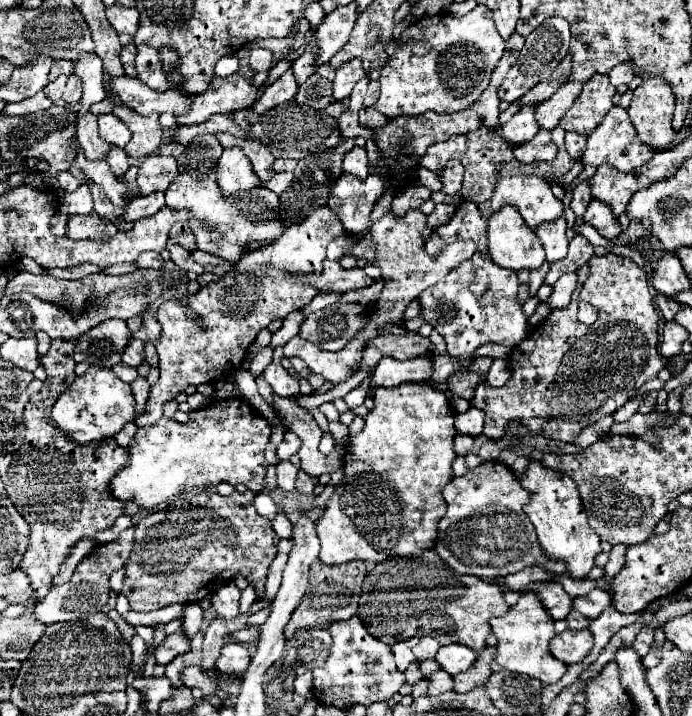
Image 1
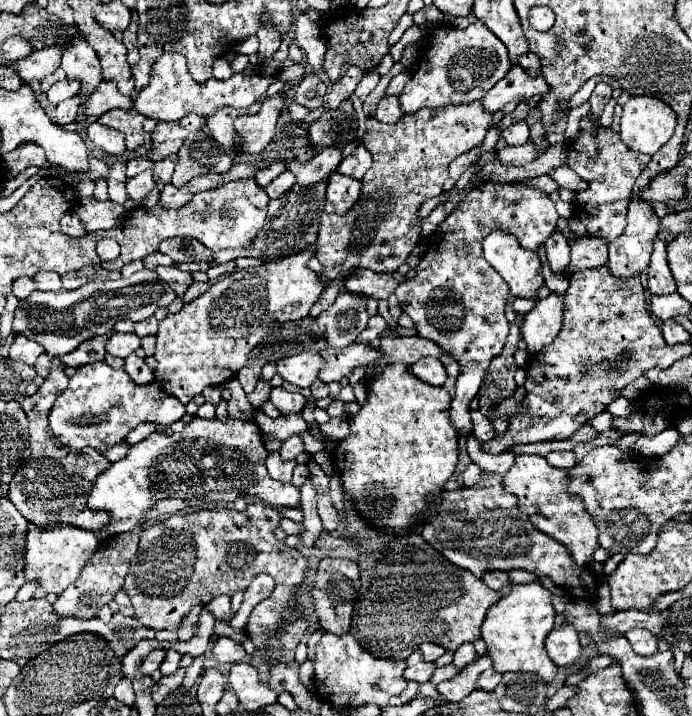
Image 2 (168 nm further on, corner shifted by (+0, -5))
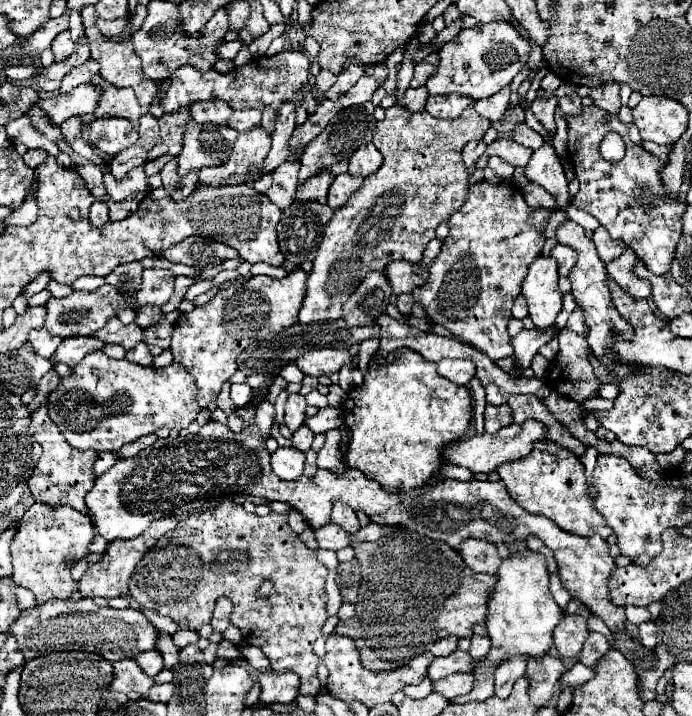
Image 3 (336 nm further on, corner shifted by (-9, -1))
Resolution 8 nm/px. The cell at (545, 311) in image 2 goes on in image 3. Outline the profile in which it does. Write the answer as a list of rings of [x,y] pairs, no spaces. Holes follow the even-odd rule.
[[[553,325],[545,331],[537,329],[537,327],[535,329],[523,329],[519,335],[515,335],[511,343],[513,343],[513,349],[515,349],[513,355],[517,357],[517,365],[521,369],[527,369],[531,365],[533,355],[539,351],[541,345],[545,345],[553,339],[555,331],[557,331],[557,325]]]

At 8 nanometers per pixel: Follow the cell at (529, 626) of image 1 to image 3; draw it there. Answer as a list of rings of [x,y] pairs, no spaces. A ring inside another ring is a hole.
[[[531,551],[529,555],[511,555],[503,559],[501,569],[497,573],[495,591],[489,597],[489,613],[487,613],[487,631],[491,639],[491,651],[471,663],[475,669],[479,663],[501,665],[503,661],[525,655],[525,657],[545,657],[553,645],[553,629],[563,619],[563,609],[555,603],[549,591],[549,569],[545,557],[541,553]]]

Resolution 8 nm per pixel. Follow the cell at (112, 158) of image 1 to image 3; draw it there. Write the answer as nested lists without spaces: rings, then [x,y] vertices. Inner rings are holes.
[[[161,155],[161,157],[153,159],[153,161],[147,161],[144,165],[144,171],[147,175],[155,175],[155,173],[159,173],[161,167],[165,167],[165,163],[171,161],[171,159],[173,159],[171,155]]]

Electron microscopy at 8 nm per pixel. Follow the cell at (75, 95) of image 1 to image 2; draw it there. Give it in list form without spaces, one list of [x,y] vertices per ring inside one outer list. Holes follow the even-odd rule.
[[[76,99],[62,101],[62,103],[56,107],[56,123],[58,123],[58,125],[74,123],[74,121],[76,121],[76,115],[78,115],[76,109],[78,109],[78,101],[76,101]]]

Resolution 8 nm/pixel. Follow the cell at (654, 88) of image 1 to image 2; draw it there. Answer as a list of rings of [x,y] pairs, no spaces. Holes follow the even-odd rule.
[[[630,97],[620,119],[622,141],[640,153],[654,155],[674,133],[676,113],[656,97]]]

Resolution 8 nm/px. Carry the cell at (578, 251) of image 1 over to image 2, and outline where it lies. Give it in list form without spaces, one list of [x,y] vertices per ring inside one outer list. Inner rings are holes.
[[[582,237],[572,243],[572,261],[568,265],[570,273],[594,269],[608,263],[608,243],[594,237]]]

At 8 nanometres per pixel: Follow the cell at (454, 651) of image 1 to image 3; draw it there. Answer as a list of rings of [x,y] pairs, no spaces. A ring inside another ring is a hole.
[[[473,635],[471,637],[471,647],[469,647],[469,653],[473,659],[479,659],[479,657],[485,657],[487,649],[491,647],[491,641],[489,637],[483,637],[483,635]]]

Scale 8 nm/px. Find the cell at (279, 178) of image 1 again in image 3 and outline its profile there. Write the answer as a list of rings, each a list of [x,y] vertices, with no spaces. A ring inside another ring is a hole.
[[[285,161],[273,171],[273,185],[265,195],[271,197],[271,201],[281,209],[291,207],[299,183],[297,175],[299,175],[299,161]]]

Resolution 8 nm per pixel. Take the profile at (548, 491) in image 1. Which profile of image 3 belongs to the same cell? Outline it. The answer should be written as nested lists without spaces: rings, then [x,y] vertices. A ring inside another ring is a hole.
[[[535,441],[531,453],[519,461],[509,461],[497,467],[497,473],[501,475],[503,483],[507,485],[509,495],[529,513],[533,515],[545,515],[553,523],[557,523],[563,531],[591,537],[601,535],[607,539],[613,535],[611,527],[603,523],[603,517],[599,517],[597,509],[591,505],[589,487],[585,479],[585,467],[579,463],[579,459],[563,449],[561,445],[555,445],[553,441]]]

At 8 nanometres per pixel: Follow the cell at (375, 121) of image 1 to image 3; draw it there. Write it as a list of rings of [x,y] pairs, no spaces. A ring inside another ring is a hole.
[[[419,87],[419,89],[407,89],[405,95],[397,101],[401,107],[409,109],[409,111],[423,111],[425,109],[425,101],[427,101],[427,91],[425,87]]]

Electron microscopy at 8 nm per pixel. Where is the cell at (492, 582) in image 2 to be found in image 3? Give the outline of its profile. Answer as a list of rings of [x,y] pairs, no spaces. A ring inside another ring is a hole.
[[[467,539],[463,541],[463,545],[459,547],[459,553],[463,555],[465,563],[477,571],[477,573],[489,573],[489,575],[497,575],[499,567],[501,567],[501,557],[497,555],[497,547],[481,541],[481,539]]]

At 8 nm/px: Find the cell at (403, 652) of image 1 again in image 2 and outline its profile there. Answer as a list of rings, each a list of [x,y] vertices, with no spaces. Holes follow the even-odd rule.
[[[414,651],[414,653],[406,659],[406,663],[408,663],[408,669],[404,671],[404,677],[410,679],[410,681],[418,681],[418,683],[426,683],[426,681],[432,677],[434,669],[436,669],[436,663],[426,663],[426,661],[422,659],[420,651]]]

